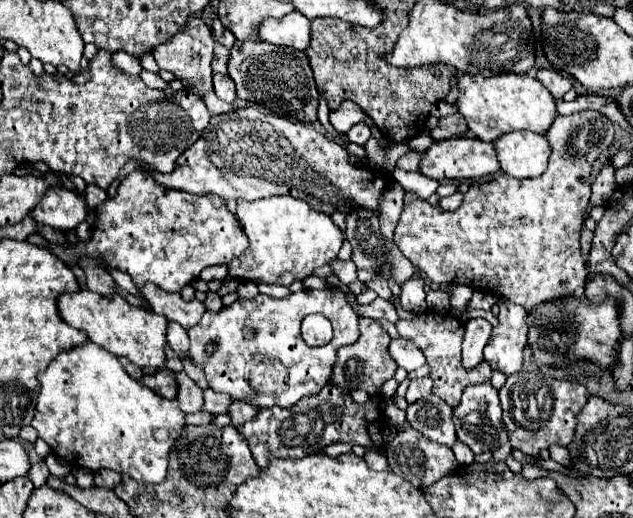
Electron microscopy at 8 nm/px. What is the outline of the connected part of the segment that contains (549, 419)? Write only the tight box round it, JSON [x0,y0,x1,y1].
[498,367,588,455]

